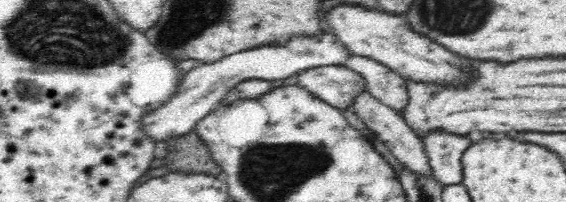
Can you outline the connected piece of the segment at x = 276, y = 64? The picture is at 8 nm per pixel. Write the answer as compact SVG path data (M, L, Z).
M321 29L316 33L292 34L287 40L261 44L255 48L245 49L213 62L203 62L185 74L177 96L169 103L145 118L149 132L157 140L168 140L175 136L188 135L197 124L205 120L221 103L231 97L231 93L241 83L261 80L270 84L273 80L283 80L295 76L298 72L313 67L346 66L347 60L354 54L333 32Z

